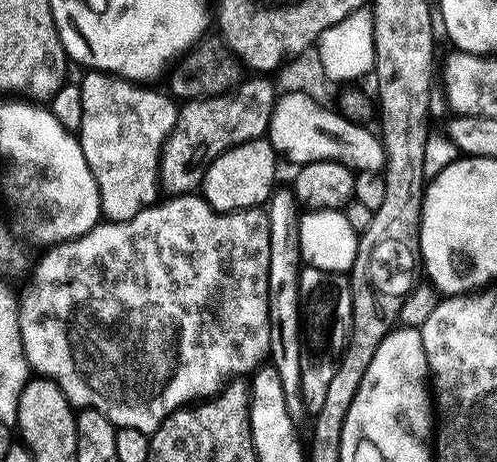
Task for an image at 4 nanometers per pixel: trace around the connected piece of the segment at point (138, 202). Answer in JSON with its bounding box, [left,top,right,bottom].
[77,70,179,223]

